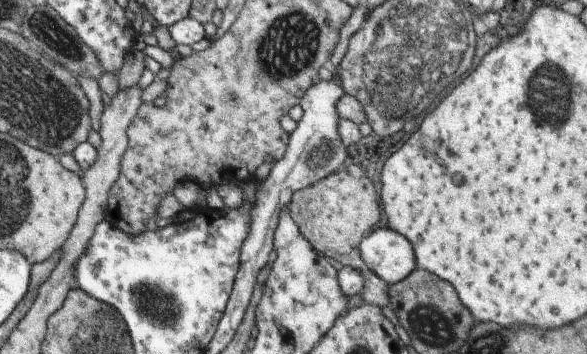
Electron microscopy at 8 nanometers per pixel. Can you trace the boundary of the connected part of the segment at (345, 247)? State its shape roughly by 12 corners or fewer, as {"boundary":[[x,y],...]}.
{"boundary":[[355,164],[295,190],[288,212],[321,255],[361,272],[362,303],[389,305],[360,241],[379,221]]}

